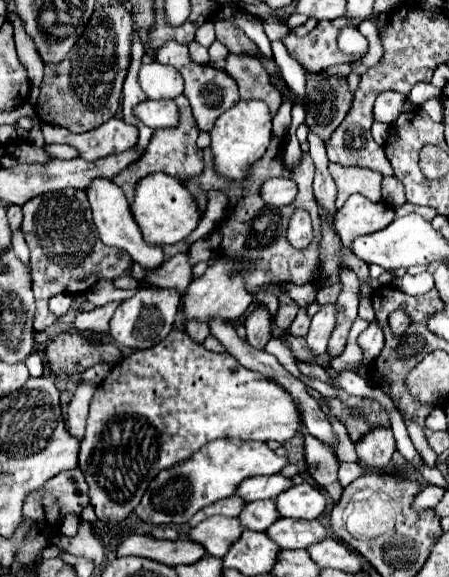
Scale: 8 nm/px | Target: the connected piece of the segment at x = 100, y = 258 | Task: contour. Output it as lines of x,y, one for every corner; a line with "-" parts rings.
64,189
38,195
22,205
24,223
22,233
30,249
32,265
32,291
36,299
34,329
48,329
54,319
48,309
48,301
56,293
82,293
96,285
100,277
120,277
130,265
132,259
126,251
108,247
100,243
96,225
92,223
92,211
82,189

